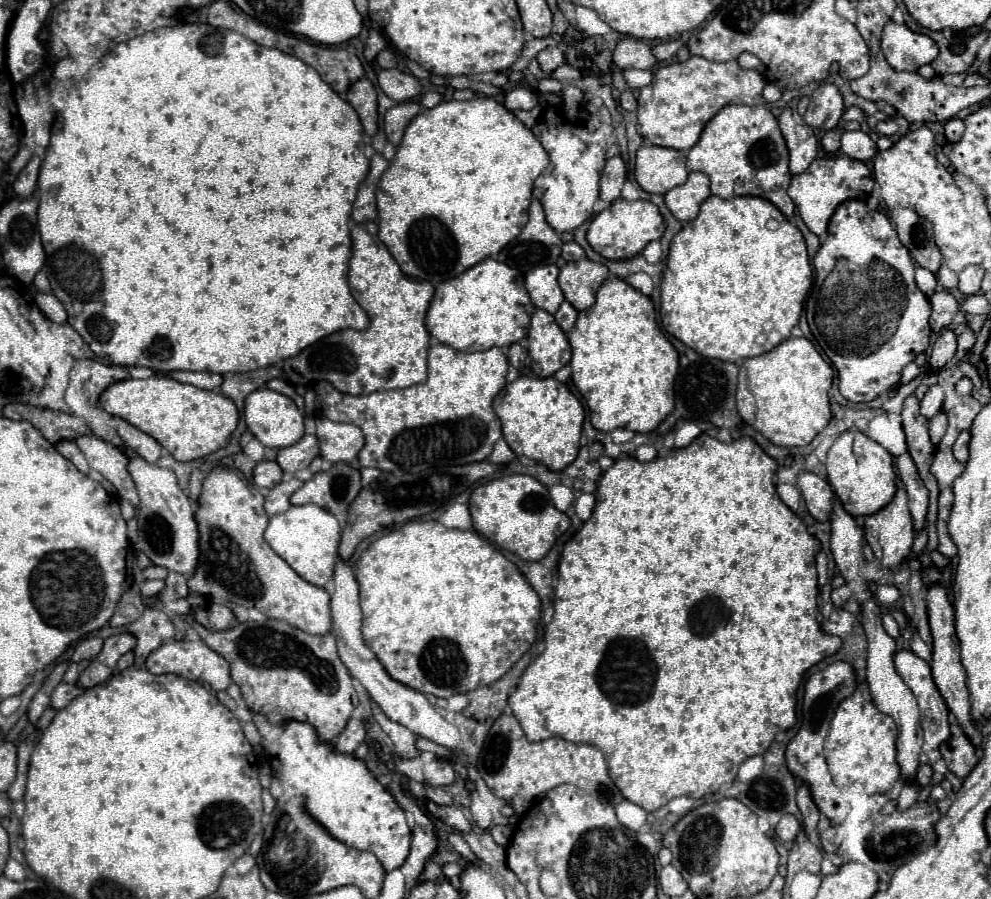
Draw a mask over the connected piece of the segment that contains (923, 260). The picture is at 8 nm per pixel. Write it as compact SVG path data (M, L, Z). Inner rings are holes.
M895 208L893 216L899 240L911 252L917 266L937 272L943 264L943 256L933 242L931 226L925 224L913 210L907 208Z

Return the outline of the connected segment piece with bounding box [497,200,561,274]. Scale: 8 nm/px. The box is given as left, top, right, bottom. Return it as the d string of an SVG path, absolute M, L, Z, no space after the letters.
M533 200L529 206L529 220L525 228L509 246L505 246L497 254L497 260L525 274L537 266L543 266L549 262L555 264L559 258L559 252L561 252L559 234L553 228L549 228L549 224L545 222L541 204Z

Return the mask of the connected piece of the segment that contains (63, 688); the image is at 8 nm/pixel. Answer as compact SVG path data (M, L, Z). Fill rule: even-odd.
M61 682L55 690L53 690L53 694L51 694L51 708L53 710L61 710L61 708L65 708L65 706L69 706L72 700L75 700L79 694L83 692L83 688L77 688L75 684L65 684L65 682Z

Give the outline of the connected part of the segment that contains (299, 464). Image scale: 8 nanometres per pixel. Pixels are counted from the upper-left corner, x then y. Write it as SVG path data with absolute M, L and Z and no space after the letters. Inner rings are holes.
M303 434L303 438L291 446L283 446L279 448L279 454L277 454L277 464L293 474L297 472L299 468L305 468L309 466L311 458L319 454L319 442L317 442L317 436L311 436L311 434Z

